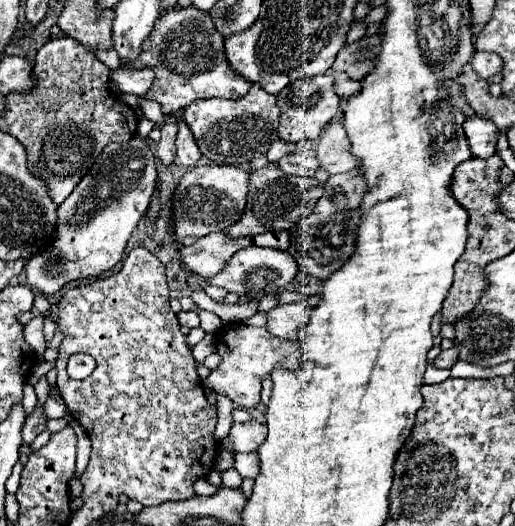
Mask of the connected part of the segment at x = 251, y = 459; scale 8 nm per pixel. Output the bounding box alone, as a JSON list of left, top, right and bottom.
[235,452,259,478]

